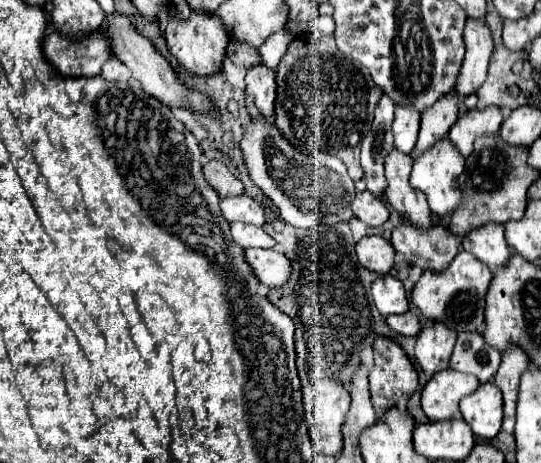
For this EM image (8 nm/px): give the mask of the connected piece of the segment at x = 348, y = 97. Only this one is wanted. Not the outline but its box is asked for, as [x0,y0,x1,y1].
[275,32,383,180]

